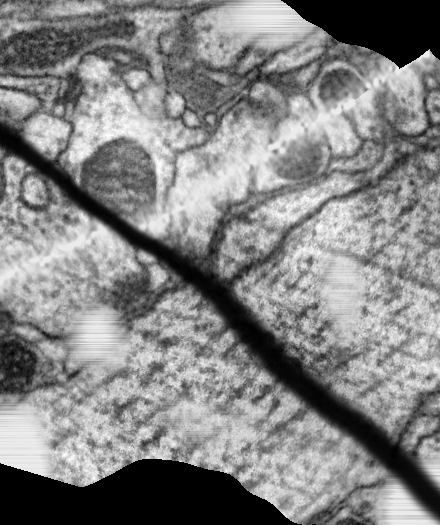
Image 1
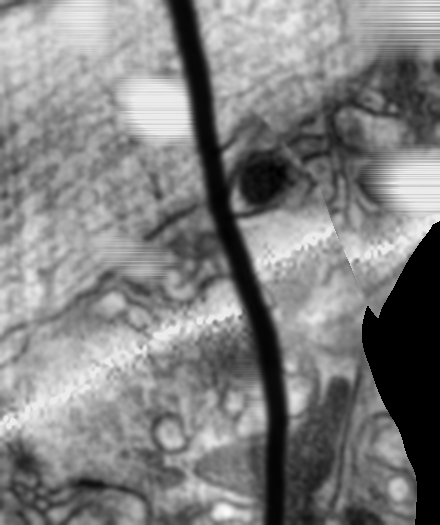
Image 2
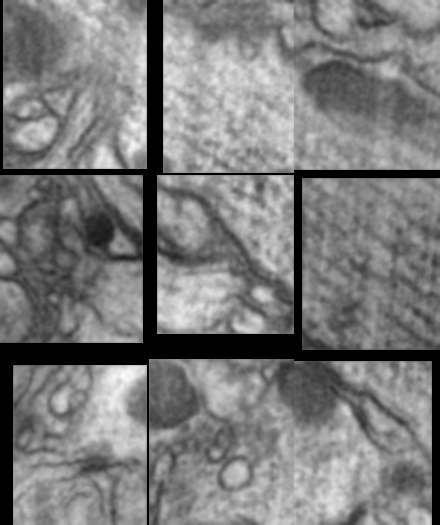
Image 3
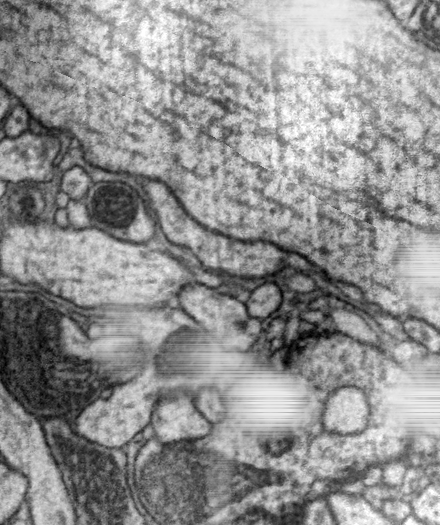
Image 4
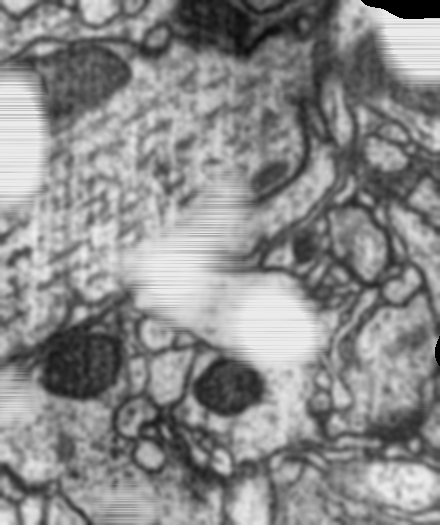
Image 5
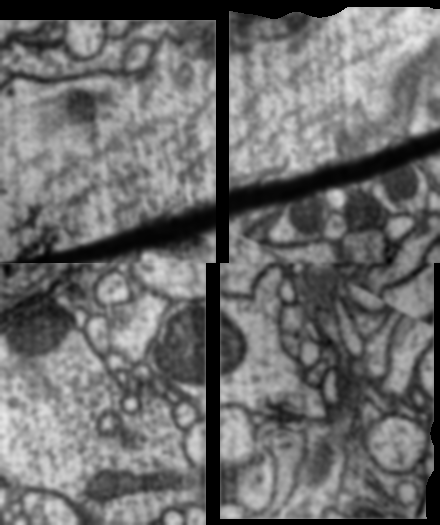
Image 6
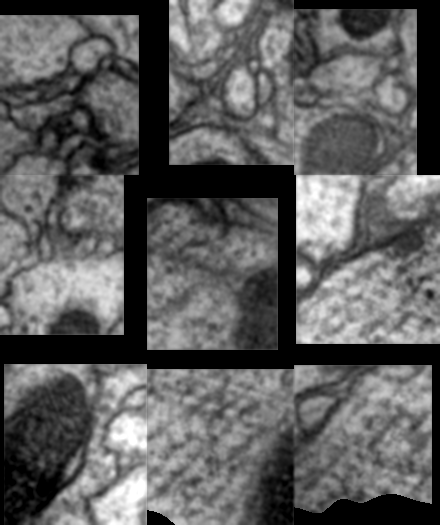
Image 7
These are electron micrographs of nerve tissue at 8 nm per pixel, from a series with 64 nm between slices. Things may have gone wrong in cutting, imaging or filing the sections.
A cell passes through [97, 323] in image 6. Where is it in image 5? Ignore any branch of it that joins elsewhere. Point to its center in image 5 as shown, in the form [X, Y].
[136, 368]

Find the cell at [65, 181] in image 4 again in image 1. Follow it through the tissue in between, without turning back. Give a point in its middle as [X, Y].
[343, 143]

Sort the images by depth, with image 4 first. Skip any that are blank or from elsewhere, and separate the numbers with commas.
4, 2, 1, 6, 3, 5, 7

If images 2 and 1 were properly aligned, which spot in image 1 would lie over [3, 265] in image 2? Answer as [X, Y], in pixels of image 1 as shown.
[161, 386]

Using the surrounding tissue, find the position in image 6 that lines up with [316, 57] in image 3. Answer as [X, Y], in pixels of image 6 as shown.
[98, 85]

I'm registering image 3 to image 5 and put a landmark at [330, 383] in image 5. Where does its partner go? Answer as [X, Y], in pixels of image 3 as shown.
[76, 387]

